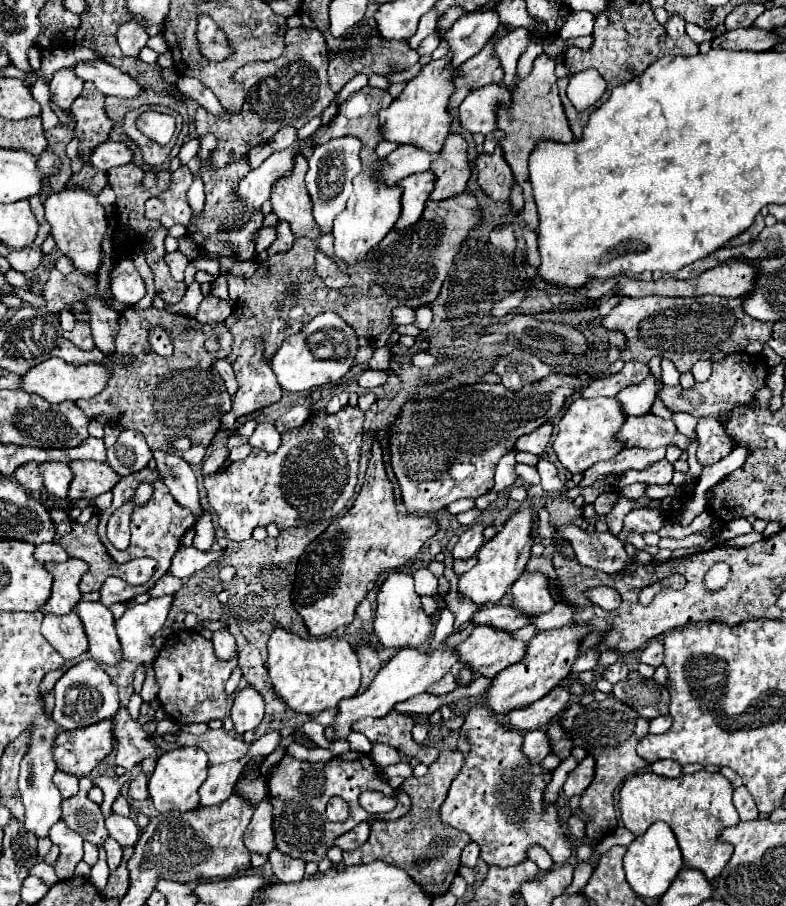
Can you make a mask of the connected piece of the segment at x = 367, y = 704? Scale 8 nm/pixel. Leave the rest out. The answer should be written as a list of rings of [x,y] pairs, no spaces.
[[[442,640],[436,650],[426,652],[422,648],[402,648],[398,650],[398,654],[376,674],[376,678],[372,680],[372,684],[368,686],[366,692],[346,698],[340,702],[340,712],[336,716],[336,738],[346,738],[352,732],[352,722],[356,722],[360,716],[372,716],[372,718],[380,718],[384,714],[388,714],[394,704],[404,702],[420,692],[426,692],[426,688],[434,682],[438,682],[454,664],[458,662],[458,654],[456,654],[456,646],[450,646],[446,640]]]

